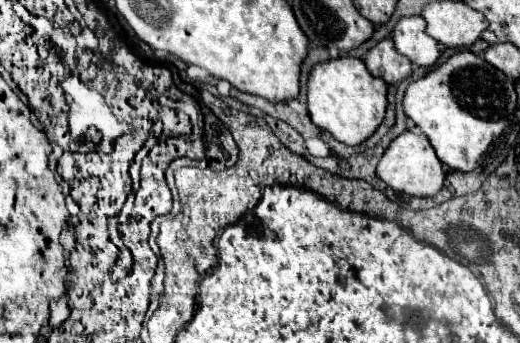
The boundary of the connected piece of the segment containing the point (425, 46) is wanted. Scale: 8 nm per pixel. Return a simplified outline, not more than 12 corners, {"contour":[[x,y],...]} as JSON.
{"contour":[[400,17],[392,41],[414,65],[440,57],[422,17]]}

